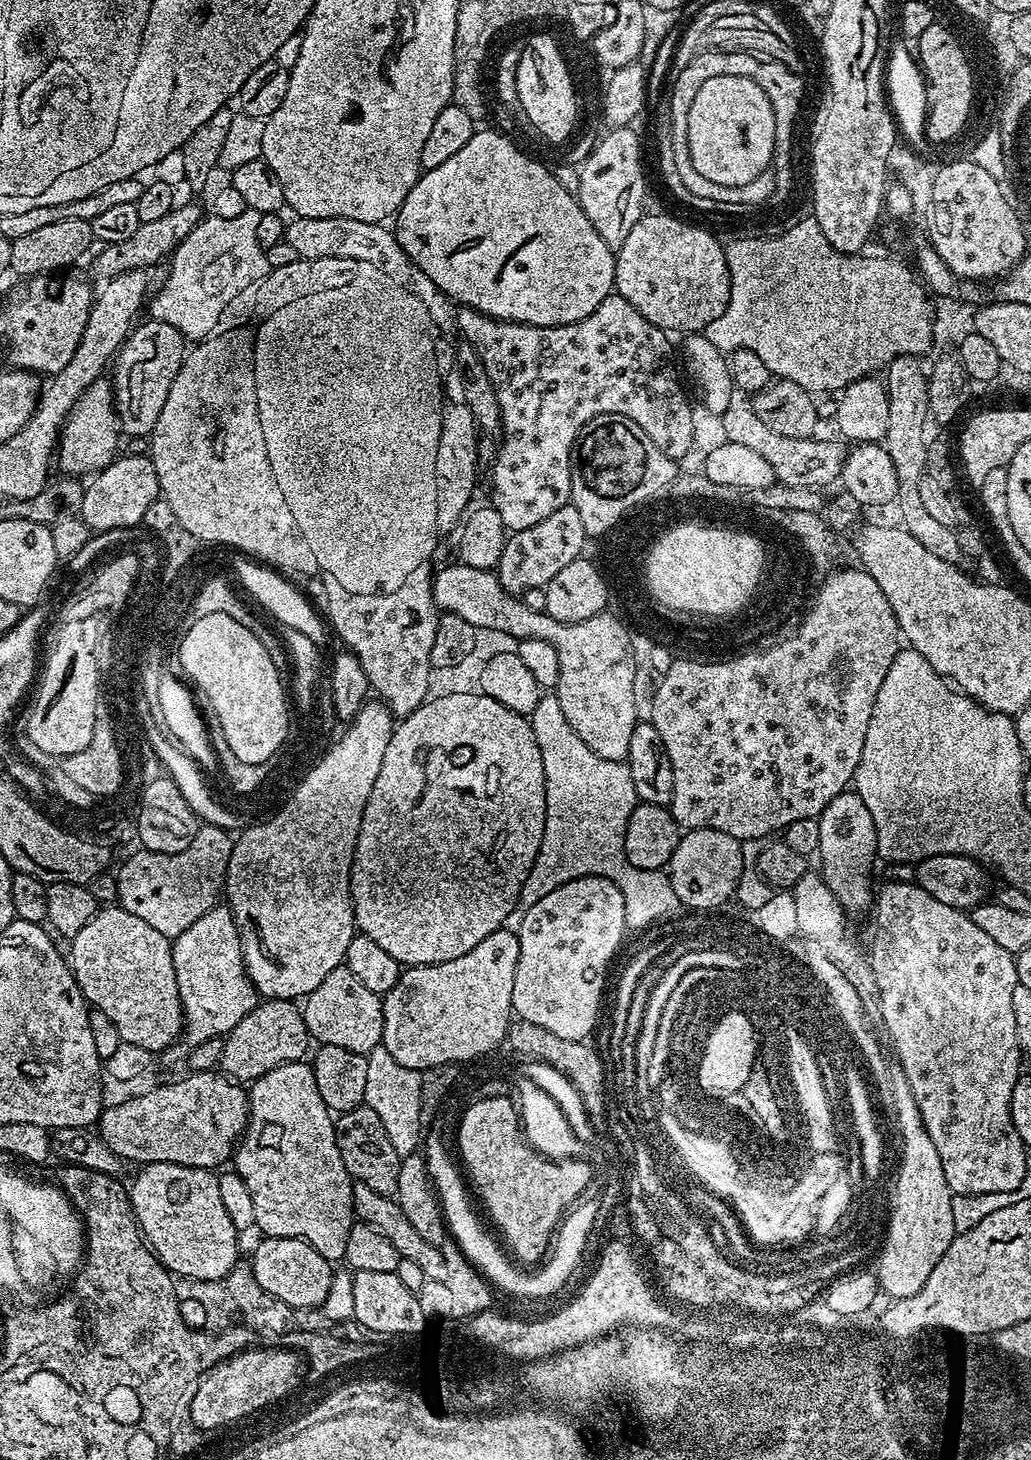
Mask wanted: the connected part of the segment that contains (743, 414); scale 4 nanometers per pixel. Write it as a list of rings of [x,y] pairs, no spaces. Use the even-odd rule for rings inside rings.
[[[750,406],[736,407],[728,407],[719,417],[720,424],[724,427],[723,439],[739,442],[741,446],[755,450],[760,457],[766,458],[766,462],[770,462],[774,469],[777,484],[824,490],[827,484],[840,480],[840,471],[844,468],[849,449],[839,439],[836,441],[818,440],[819,438],[813,437],[788,438],[767,429]]]

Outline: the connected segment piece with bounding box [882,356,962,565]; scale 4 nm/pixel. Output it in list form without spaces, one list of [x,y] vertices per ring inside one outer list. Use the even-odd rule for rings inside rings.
[[[899,356],[886,365],[886,373],[888,372],[886,391],[890,402],[890,415],[882,443],[886,454],[890,454],[890,462],[894,465],[894,475],[898,477],[898,494],[894,501],[894,509],[896,508],[897,514],[900,515],[899,527],[905,528],[910,534],[914,534],[914,538],[918,538],[918,542],[922,542],[922,546],[926,546],[926,550],[930,550],[930,554],[935,554],[937,558],[942,558],[951,564],[959,565],[962,551],[956,538],[957,529],[952,529],[953,525],[951,523],[938,521],[930,510],[926,510],[926,507],[922,504],[923,496],[919,489],[919,483],[926,477],[928,471],[926,454],[930,443],[929,437],[924,437],[924,431],[927,430],[928,424],[930,425],[928,377],[925,365],[922,366],[920,363],[921,361],[915,356]]]

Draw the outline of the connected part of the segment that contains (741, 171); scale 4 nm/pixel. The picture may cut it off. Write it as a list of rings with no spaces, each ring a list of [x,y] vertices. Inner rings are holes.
[[[746,77],[710,78],[694,94],[694,102],[690,102],[690,118],[688,119],[688,149],[690,158],[694,158],[694,170],[698,170],[711,182],[723,186],[746,186],[746,182],[754,182],[754,178],[765,175],[777,155],[778,133],[775,130],[774,110],[770,99],[760,86]]]

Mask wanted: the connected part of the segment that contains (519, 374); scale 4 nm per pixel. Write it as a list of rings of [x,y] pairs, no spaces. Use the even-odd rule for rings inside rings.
[[[619,294],[607,296],[594,310],[594,314],[590,314],[585,320],[579,320],[573,324],[563,324],[557,328],[539,328],[529,324],[519,324],[513,320],[495,320],[493,316],[484,316],[481,312],[475,312],[473,308],[466,307],[461,307],[457,311],[456,327],[459,334],[464,335],[463,339],[471,344],[478,354],[478,358],[484,364],[490,382],[494,386],[494,394],[500,411],[499,431],[504,432],[504,437],[500,440],[500,449],[496,452],[496,465],[492,468],[490,507],[498,510],[498,514],[502,514],[502,522],[509,533],[526,530],[530,526],[538,526],[538,522],[542,522],[542,518],[550,518],[550,514],[554,514],[554,510],[558,510],[563,504],[571,501],[572,448],[576,445],[576,439],[582,426],[586,426],[586,422],[590,422],[590,418],[602,414],[622,414],[626,418],[638,422],[638,426],[642,426],[642,430],[646,430],[646,434],[650,434],[654,446],[658,446],[658,450],[662,450],[662,454],[666,454],[677,462],[683,461],[683,456],[691,450],[692,435],[696,432],[696,424],[692,421],[692,408],[688,405],[688,396],[684,393],[683,386],[680,385],[680,376],[676,373],[675,362],[672,361],[672,344],[668,341],[671,340],[669,333],[654,326],[654,322],[642,318],[642,314],[638,314],[638,310],[634,310],[634,306],[630,306],[630,302],[626,302],[626,298],[622,298]]]

